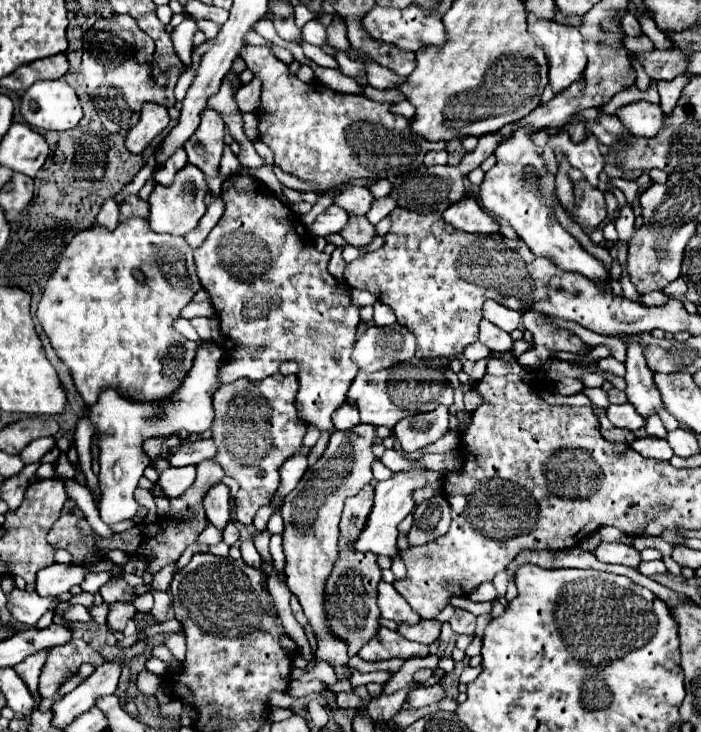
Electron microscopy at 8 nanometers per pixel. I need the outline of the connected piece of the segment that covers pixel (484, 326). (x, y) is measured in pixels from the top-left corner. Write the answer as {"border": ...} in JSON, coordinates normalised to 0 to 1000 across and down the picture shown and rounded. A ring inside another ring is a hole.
{"border":[[[686,437],[683,443],[683,467],[692,470],[698,478],[703,481],[726,481],[729,478],[729,459],[723,454],[718,454],[715,448],[709,448],[706,443]]]}

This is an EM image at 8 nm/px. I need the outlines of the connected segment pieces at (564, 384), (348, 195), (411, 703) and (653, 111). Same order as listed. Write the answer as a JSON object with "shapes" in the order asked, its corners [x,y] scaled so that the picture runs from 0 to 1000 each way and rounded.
{"shapes":[[[[800,516],[795,522],[795,533],[805,541],[816,541],[832,533],[832,522],[823,516]]],[[[481,254],[481,257],[469,257],[464,262],[455,262],[455,265],[469,265],[475,262],[475,273],[484,284],[495,287],[498,295],[518,295],[524,292],[529,276],[532,276],[532,268],[524,257],[518,254]]],[[[618,934],[618,937],[598,937],[592,943],[583,945],[578,962],[575,962],[575,970],[598,970],[603,964],[615,964],[621,959],[626,959],[632,954],[632,940],[626,934]]],[[[923,137],[894,142],[883,148],[883,164],[897,175],[903,186],[917,189],[934,189],[940,183],[940,175],[946,172],[946,150],[940,142],[929,142]]]]}

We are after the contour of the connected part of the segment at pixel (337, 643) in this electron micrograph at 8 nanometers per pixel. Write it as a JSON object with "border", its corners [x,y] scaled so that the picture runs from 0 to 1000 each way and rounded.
{"border":[[[509,579],[501,587],[478,587],[466,607],[466,615],[455,626],[455,631],[438,642],[424,664],[421,686],[415,686],[415,675],[407,680],[401,691],[401,705],[407,713],[404,724],[404,754],[407,754],[407,787],[415,811],[427,817],[435,842],[441,844],[441,855],[452,872],[449,904],[441,904],[435,915],[418,915],[415,926],[429,926],[435,918],[444,918],[455,904],[466,904],[475,910],[481,921],[481,932],[498,926],[495,921],[495,877],[478,872],[472,866],[472,855],[466,855],[464,839],[464,795],[472,787],[475,770],[484,762],[484,710],[489,686],[495,678],[512,675],[512,669],[532,656],[529,637],[538,628],[532,620],[532,607],[538,601],[532,579]]]}

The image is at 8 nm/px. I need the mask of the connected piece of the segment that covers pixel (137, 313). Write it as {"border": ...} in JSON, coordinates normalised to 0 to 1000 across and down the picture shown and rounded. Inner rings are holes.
{"border":[[[184,298],[161,317],[147,309],[133,309],[104,322],[90,344],[84,366],[64,388],[53,437],[76,478],[98,503],[104,525],[124,555],[133,555],[153,530],[204,552],[230,549],[255,533],[267,505],[275,500],[278,478],[287,473],[244,448],[255,423],[272,413],[281,396],[287,396],[287,385],[278,374],[278,358],[267,331],[258,322],[221,320],[210,301]],[[193,374],[204,374],[207,385],[198,385]]]}

